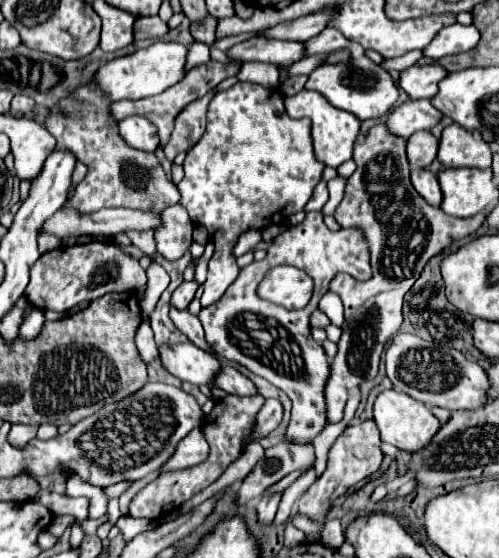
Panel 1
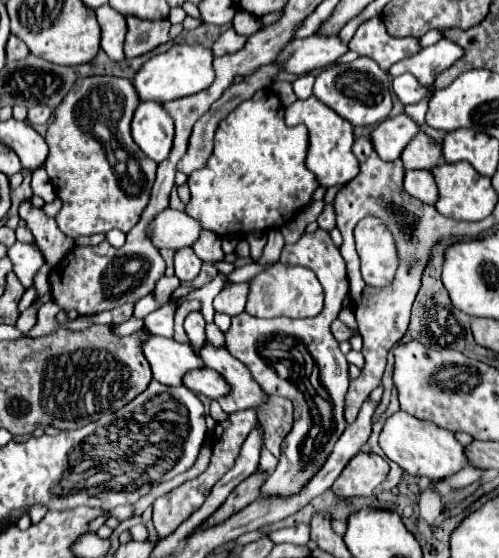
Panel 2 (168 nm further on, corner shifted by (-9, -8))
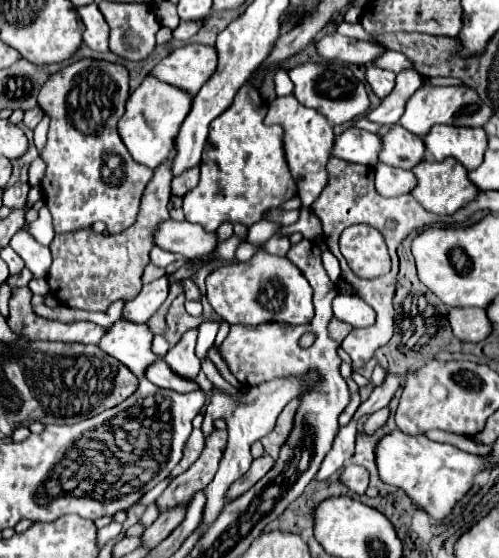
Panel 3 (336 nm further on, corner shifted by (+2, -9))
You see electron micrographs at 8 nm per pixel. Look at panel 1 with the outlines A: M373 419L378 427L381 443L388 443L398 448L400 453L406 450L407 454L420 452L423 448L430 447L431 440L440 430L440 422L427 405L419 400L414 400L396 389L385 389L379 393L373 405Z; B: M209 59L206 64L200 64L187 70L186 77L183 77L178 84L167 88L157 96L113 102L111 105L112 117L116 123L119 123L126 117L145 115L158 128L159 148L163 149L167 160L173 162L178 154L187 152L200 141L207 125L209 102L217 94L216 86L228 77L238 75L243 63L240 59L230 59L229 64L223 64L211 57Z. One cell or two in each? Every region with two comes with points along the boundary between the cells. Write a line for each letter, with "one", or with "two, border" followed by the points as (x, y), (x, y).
A: one
B: two, border (214, 89), (212, 88), (195, 99), (175, 118), (169, 140), (163, 148)

